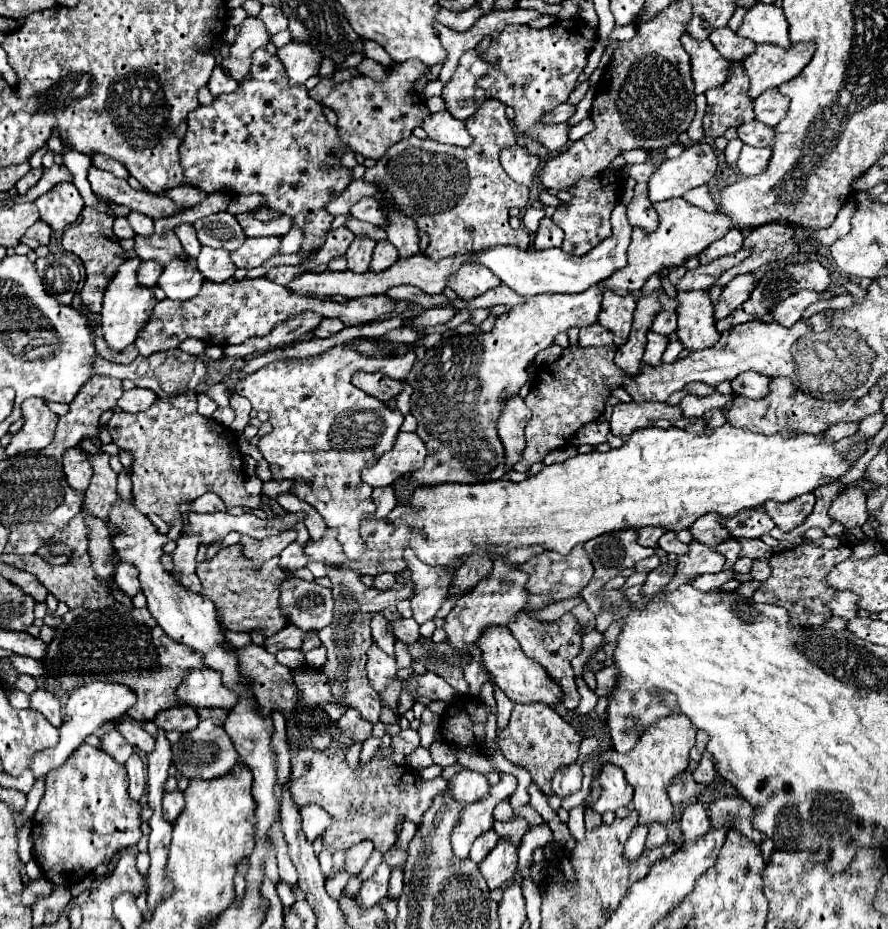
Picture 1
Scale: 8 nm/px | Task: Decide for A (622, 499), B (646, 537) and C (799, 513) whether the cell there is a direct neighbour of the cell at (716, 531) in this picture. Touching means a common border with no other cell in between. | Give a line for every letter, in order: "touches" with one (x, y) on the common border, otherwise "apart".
A: touches (707, 513)
B: apart
C: apart

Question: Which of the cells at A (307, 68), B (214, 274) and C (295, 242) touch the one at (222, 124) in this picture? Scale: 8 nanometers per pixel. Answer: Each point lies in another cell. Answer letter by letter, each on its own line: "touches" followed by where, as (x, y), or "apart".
A: touches (286, 72)
B: apart
C: touches (303, 236)

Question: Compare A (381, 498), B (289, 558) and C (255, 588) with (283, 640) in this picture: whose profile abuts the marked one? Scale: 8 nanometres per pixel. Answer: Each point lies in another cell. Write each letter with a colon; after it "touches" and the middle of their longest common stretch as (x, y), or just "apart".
A: apart
B: apart
C: touches (277, 632)

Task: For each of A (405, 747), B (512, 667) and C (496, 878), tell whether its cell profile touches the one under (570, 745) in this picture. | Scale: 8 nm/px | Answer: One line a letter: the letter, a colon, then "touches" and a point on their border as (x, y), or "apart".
A: apart
B: touches (535, 703)
C: apart

